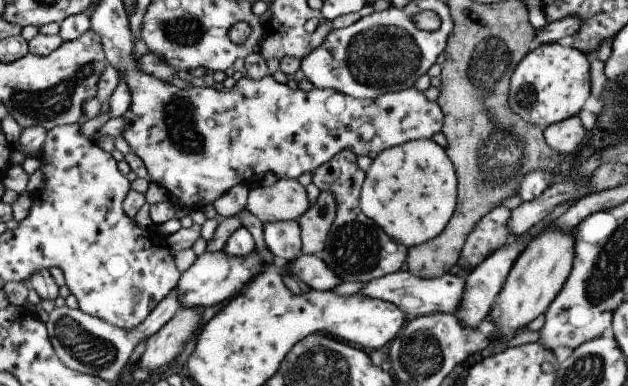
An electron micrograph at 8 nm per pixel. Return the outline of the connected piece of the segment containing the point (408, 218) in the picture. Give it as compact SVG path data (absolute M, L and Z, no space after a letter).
M414 139L377 154L364 173L359 192L360 210L394 242L413 247L442 232L456 204L453 164L431 139Z

